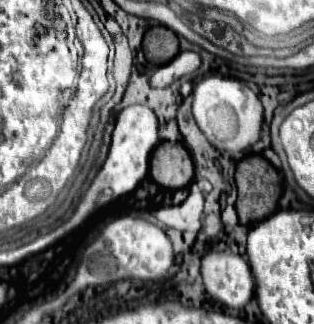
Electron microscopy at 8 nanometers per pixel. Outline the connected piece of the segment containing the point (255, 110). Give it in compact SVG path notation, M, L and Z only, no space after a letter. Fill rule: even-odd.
M212 73L199 79L189 96L192 98L191 111L194 114L194 120L198 122L200 130L204 132L204 136L210 140L214 148L228 150L228 152L244 152L242 148L258 142L260 126L264 122L264 110L258 96L244 81ZM206 124L212 128L206 130Z

